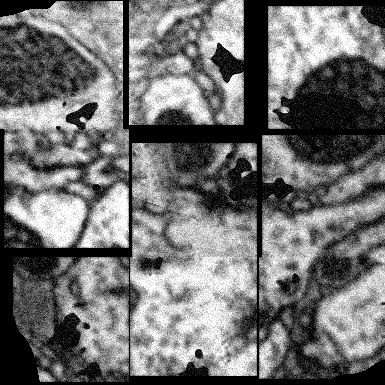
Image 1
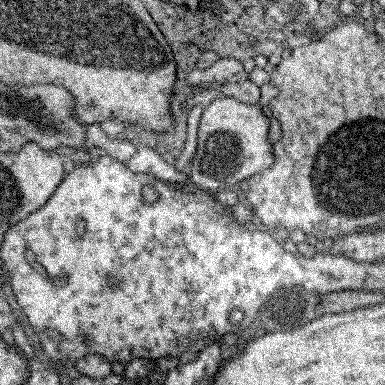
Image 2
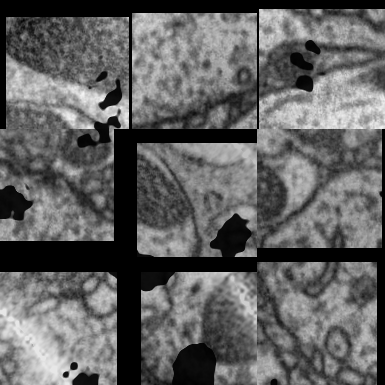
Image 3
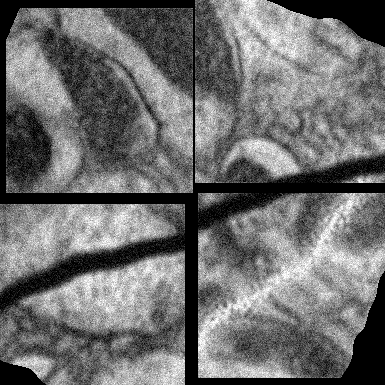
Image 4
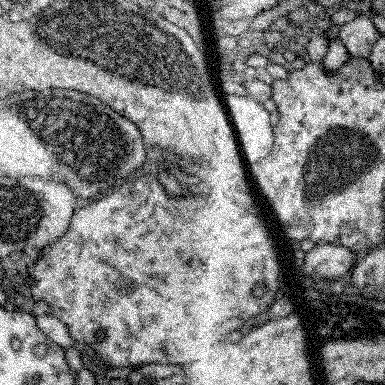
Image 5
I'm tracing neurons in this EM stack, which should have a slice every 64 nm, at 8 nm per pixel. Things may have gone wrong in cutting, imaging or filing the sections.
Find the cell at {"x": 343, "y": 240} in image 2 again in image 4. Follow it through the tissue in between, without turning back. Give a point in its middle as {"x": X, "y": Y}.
{"x": 326, "y": 300}

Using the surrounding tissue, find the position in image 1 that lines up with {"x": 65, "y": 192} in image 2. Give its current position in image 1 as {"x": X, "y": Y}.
{"x": 93, "y": 233}

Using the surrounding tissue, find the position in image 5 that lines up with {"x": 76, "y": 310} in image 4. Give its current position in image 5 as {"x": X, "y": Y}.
{"x": 179, "y": 346}

